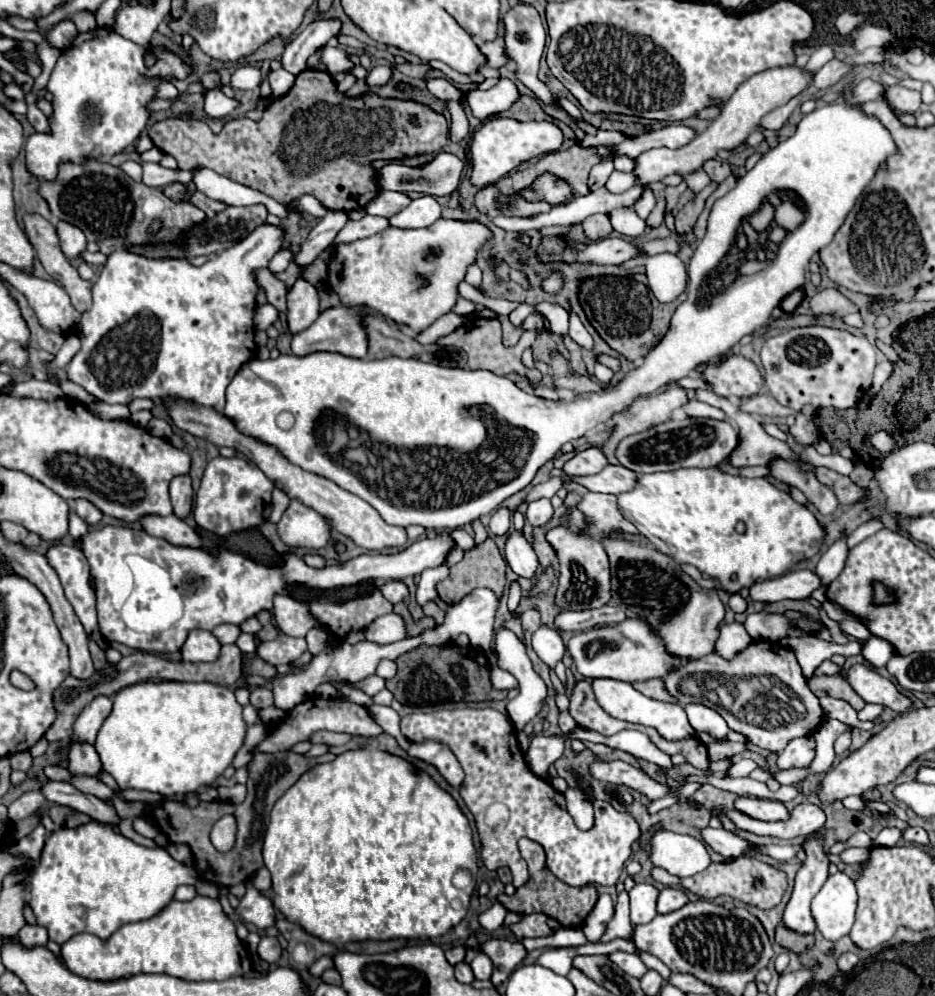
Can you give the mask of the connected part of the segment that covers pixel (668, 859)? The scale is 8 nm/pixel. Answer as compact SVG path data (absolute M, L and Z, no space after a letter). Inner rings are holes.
M655 831L651 839L651 861L655 867L663 867L677 877L691 877L703 871L705 865L711 865L703 841L671 831Z

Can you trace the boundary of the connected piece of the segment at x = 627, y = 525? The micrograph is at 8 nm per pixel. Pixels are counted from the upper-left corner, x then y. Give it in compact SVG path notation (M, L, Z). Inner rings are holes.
M587 493L577 507L585 513L587 521L591 521L591 529L589 533L595 539L603 539L603 537L611 537L613 529L623 529L627 533L636 534L636 527L623 517L623 513L619 513L617 507L617 495L609 495L609 493Z

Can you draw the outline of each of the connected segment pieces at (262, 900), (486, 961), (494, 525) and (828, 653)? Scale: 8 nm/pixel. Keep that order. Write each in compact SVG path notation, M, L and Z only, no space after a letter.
M247 881L247 893L245 897L239 901L239 909L233 911L229 907L229 901L227 898L227 888L220 887L219 896L220 903L225 909L227 915L239 915L241 919L249 921L249 923L255 923L259 929L269 929L275 925L275 909L273 909L273 903L261 895L251 881Z
M479 953L473 961L471 961L471 969L475 973L475 979L489 979L491 971L493 971L493 963L485 953Z
M499 507L489 521L489 533L491 535L507 535L509 527L511 527L511 511L507 507Z
M793 633L779 643L789 647L797 655L797 661L805 677L811 677L813 671L821 665L821 661L831 659L835 653L845 655L845 657L861 653L861 641L849 641L847 645L837 645L837 643L825 641L815 635L795 635Z

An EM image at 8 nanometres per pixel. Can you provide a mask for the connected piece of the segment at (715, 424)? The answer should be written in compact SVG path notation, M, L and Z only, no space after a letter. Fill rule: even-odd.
M689 417L683 421L667 421L649 431L623 439L617 447L617 459L635 473L675 471L681 467L715 467L729 457L735 445L737 431L727 421Z

